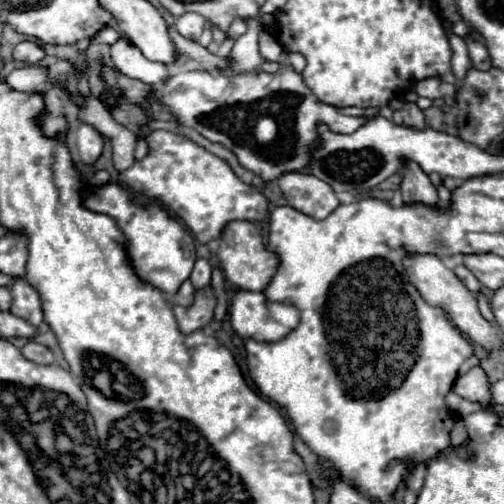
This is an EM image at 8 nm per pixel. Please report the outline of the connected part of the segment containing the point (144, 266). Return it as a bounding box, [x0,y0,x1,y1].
[84,184,196,296]

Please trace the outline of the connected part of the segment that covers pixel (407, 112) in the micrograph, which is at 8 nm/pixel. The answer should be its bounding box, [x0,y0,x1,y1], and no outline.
[392,102,424,128]

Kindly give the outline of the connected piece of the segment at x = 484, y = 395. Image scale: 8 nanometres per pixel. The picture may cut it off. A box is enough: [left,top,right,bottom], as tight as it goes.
[454,366,494,408]

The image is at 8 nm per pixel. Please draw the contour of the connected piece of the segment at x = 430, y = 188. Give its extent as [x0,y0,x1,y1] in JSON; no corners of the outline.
[400,162,438,208]

